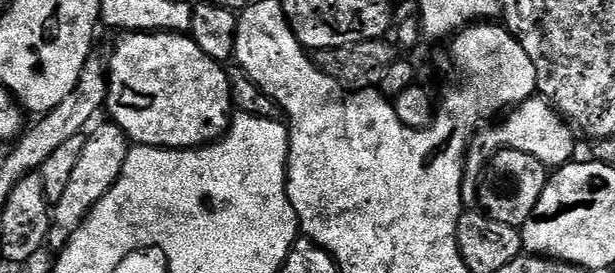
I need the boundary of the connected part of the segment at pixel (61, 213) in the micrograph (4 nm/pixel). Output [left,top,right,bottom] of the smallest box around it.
[47,123,129,250]

